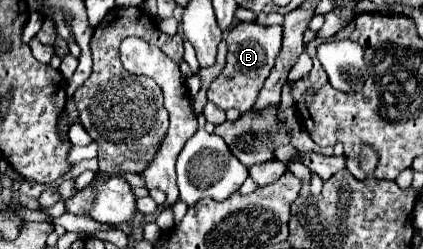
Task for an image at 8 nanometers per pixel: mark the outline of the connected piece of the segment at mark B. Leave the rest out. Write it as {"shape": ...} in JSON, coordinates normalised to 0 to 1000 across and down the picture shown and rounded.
{"shape":[[[560,88],[537,145],[537,257],[522,297],[494,345],[494,410],[522,442],[560,434],[589,450],[608,402],[608,378],[636,305],[650,225],[664,201],[664,104],[612,104],[608,88]]]}

